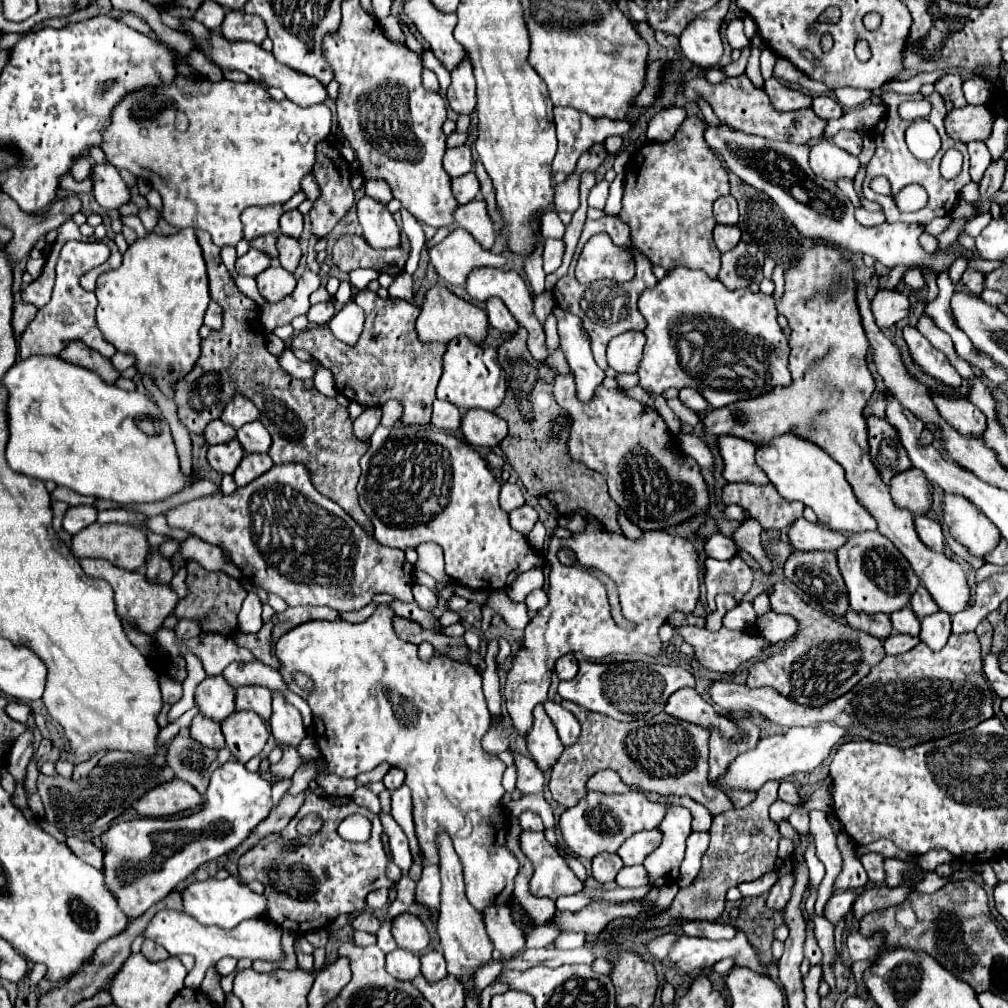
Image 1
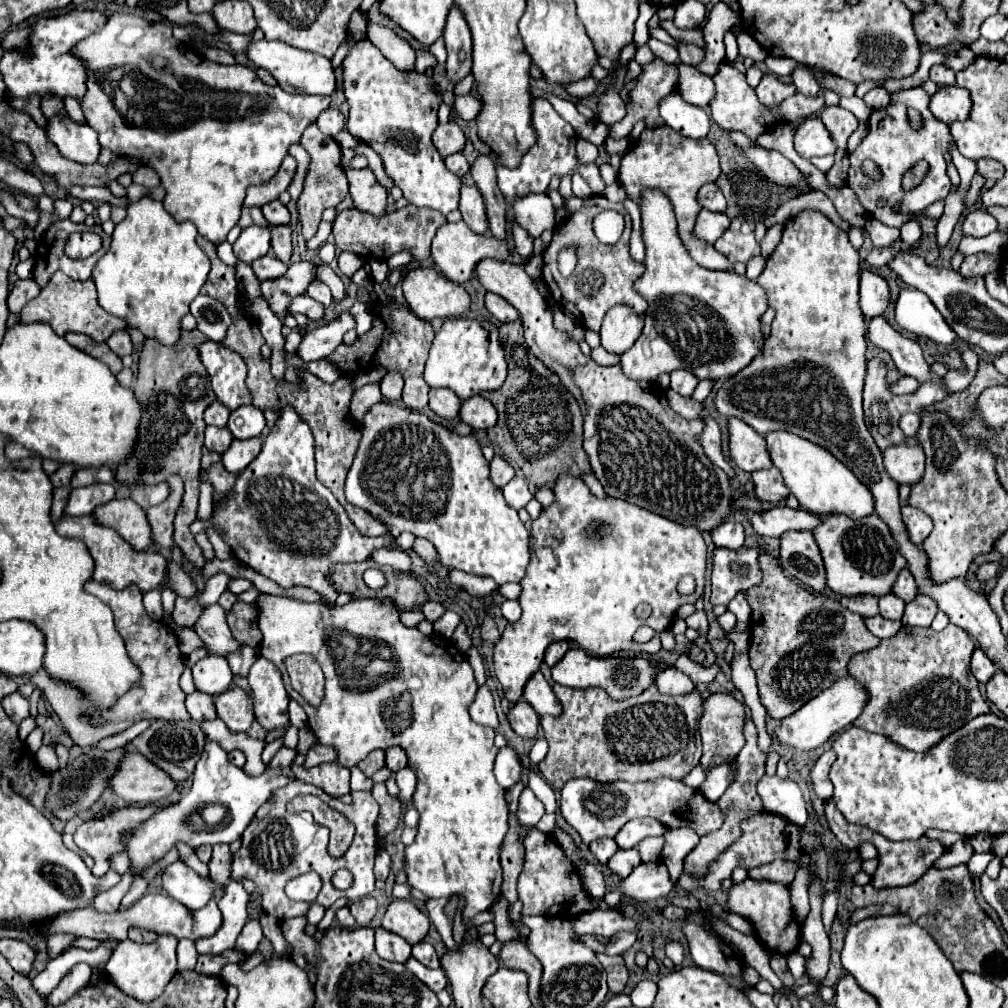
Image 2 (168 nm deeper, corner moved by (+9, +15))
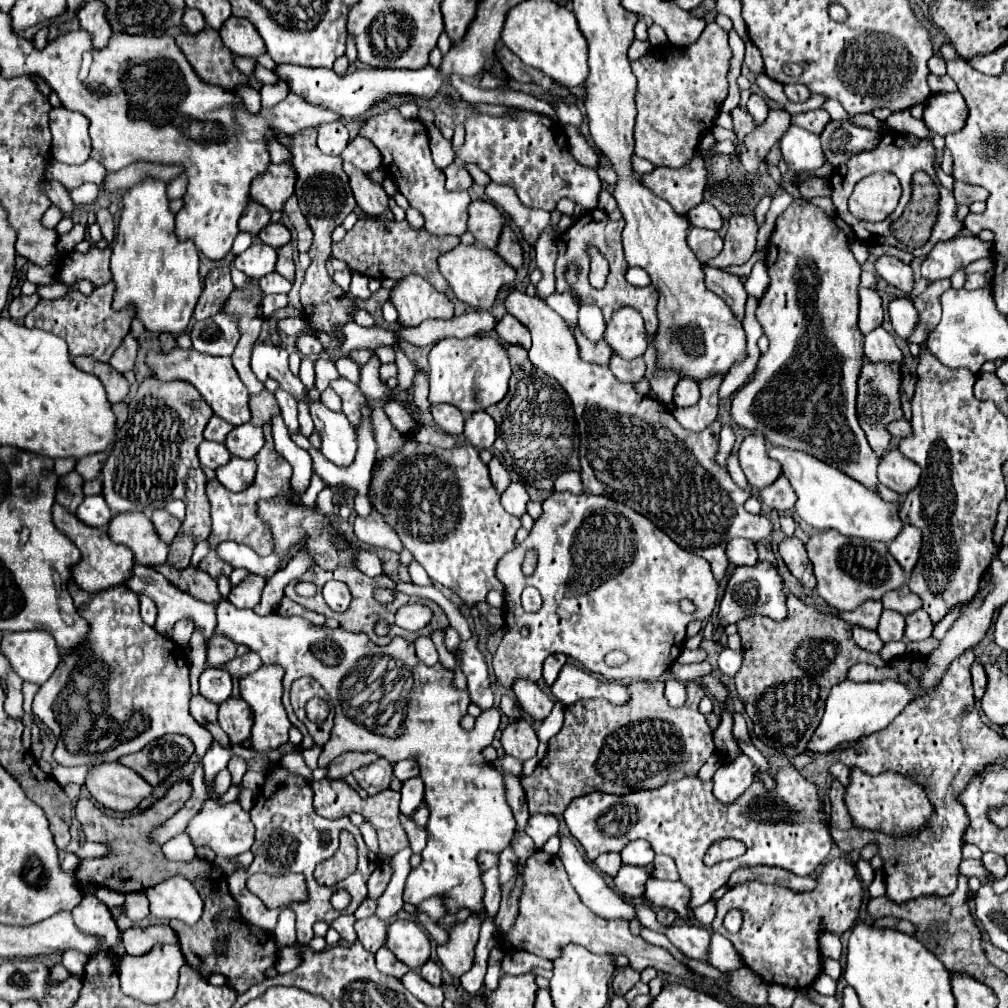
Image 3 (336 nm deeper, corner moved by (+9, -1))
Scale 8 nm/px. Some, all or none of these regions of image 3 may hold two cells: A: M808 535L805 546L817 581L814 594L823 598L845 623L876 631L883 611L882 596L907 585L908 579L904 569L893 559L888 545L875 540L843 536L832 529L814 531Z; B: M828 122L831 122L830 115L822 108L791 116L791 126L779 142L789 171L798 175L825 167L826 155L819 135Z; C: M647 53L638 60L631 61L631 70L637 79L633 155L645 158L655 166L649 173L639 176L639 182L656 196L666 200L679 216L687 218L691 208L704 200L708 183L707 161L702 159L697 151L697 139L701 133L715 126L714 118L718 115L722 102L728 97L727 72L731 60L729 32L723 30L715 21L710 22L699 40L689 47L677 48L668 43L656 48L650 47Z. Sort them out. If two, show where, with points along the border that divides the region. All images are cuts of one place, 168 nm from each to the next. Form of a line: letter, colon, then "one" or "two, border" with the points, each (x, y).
A: two, border (880, 601), (868, 599), (854, 609), (839, 610), (837, 612)
B: two, border (791, 125), (804, 127), (818, 135)
C: two, border (696, 150), (686, 163), (678, 167), (655, 166)

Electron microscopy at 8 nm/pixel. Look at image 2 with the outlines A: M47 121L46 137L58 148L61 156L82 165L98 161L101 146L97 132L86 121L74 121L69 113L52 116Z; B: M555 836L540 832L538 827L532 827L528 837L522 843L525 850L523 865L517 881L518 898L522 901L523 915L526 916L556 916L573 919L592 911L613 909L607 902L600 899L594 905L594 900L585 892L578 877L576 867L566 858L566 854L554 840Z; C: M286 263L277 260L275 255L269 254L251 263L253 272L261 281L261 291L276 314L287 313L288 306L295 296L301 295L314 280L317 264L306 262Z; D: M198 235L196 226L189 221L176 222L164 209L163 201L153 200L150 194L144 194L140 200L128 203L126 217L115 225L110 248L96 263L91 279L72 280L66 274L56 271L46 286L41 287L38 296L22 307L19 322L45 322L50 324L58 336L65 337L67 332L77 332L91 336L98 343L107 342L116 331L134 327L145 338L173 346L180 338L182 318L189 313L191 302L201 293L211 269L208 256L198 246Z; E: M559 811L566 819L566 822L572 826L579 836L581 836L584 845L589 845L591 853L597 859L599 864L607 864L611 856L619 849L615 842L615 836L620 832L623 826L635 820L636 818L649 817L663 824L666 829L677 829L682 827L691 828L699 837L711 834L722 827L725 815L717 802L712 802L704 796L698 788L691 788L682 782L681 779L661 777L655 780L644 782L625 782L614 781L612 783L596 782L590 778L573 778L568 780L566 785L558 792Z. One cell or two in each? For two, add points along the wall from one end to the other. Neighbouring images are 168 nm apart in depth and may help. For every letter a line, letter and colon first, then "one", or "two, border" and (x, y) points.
A: one
B: one
C: two, border (289, 265), (282, 275), (261, 281)
D: two, border (91, 279), (96, 289), (97, 303), (106, 311), (119, 316), (127, 327)
E: two, border (614, 839), (598, 838), (588, 844)

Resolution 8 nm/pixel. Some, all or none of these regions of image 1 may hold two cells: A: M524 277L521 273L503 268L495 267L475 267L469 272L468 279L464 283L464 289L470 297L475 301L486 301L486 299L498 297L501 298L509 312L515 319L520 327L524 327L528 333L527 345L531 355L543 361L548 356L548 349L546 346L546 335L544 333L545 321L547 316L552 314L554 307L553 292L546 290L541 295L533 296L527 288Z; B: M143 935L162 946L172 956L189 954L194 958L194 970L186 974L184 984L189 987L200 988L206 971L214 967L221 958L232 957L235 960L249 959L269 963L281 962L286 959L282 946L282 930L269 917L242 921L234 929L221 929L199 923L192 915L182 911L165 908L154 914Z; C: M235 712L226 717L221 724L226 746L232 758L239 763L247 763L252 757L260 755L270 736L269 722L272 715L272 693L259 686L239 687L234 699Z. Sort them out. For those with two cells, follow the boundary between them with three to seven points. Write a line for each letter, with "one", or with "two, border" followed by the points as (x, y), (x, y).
A: two, border (533, 296), (533, 314), (542, 324)
B: one
C: two, border (235, 712), (252, 710), (268, 723)

